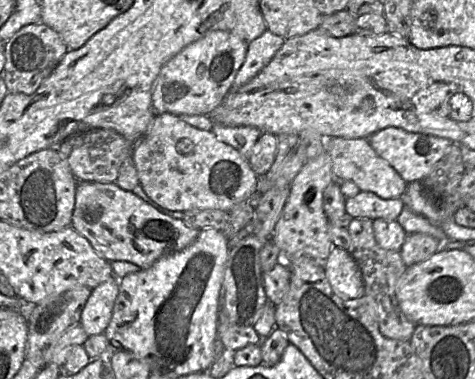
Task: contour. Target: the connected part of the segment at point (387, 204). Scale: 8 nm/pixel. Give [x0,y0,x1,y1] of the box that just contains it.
[345,191,403,221]

